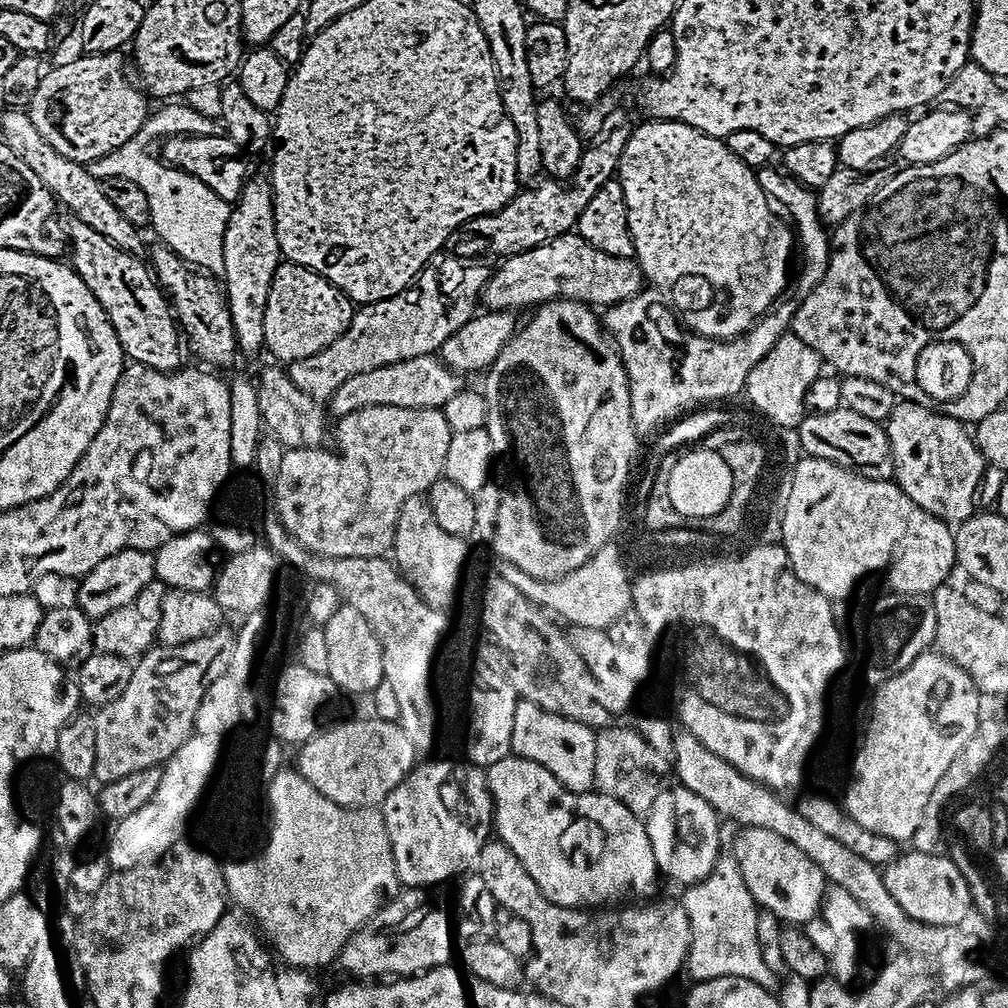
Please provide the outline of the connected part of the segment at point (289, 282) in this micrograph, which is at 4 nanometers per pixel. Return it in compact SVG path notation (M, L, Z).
M280 262L269 288L269 300L265 308L265 338L267 351L272 351L280 362L301 360L310 354L318 354L330 342L350 326L354 315L353 301L327 278L319 276L301 264Z

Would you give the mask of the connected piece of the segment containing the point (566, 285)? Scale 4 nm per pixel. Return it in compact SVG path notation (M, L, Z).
M579 234L559 236L553 240L547 240L544 244L533 244L530 250L516 252L513 256L499 261L500 269L493 271L482 293L483 307L493 312L505 310L517 310L516 308L528 308L539 306L549 300L581 300L583 304L596 306L604 304L611 306L629 300L636 296L645 287L644 273L640 271L640 265L635 259L626 256L611 256L586 242Z

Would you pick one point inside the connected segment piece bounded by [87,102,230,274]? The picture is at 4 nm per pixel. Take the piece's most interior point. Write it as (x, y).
(192, 219)

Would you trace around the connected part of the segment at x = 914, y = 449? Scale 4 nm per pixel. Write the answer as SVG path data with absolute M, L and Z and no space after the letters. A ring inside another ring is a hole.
M911 402L897 403L896 409L888 415L886 431L892 447L892 457L896 463L895 483L931 516L937 516L945 522L959 522L970 519L978 508L978 493L986 469L985 456L974 439L971 431L961 421L944 416L940 412L931 412L926 406Z

